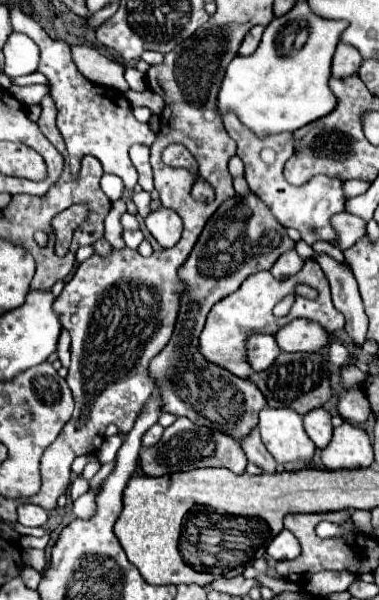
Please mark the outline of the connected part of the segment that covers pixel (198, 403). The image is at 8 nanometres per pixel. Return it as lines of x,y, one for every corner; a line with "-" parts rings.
251,191
247,195
239,195
239,199
227,199
213,213
195,243
193,253
179,269
179,277
187,285
187,291
181,299
173,337
149,363
149,377
153,377
159,389
163,411
177,417
189,417
197,425
229,433
235,439
245,437
245,433
257,425
257,413
267,407
265,397
261,397
261,391
253,385
253,381
235,377
227,369
205,361
199,351
199,333
203,331
205,319
217,301
237,291
249,275
271,269
277,257
293,247
295,243
289,239
285,227

